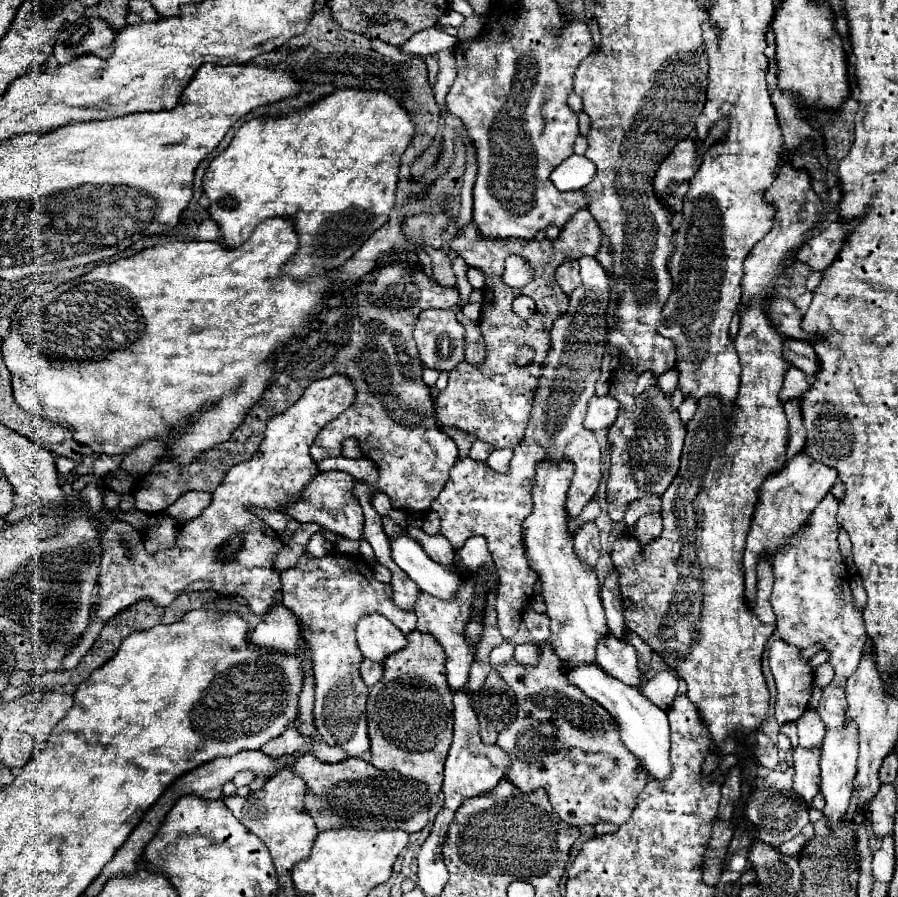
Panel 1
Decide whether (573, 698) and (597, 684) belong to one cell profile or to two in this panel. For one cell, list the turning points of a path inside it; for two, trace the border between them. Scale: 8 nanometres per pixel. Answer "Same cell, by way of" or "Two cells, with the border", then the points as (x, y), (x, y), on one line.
Two cells, with the border (566, 670), (565, 675), (568, 677), (568, 680), (580, 688), (588, 698), (601, 704), (601, 707), (608, 711), (609, 717), (613, 718), (613, 721)

